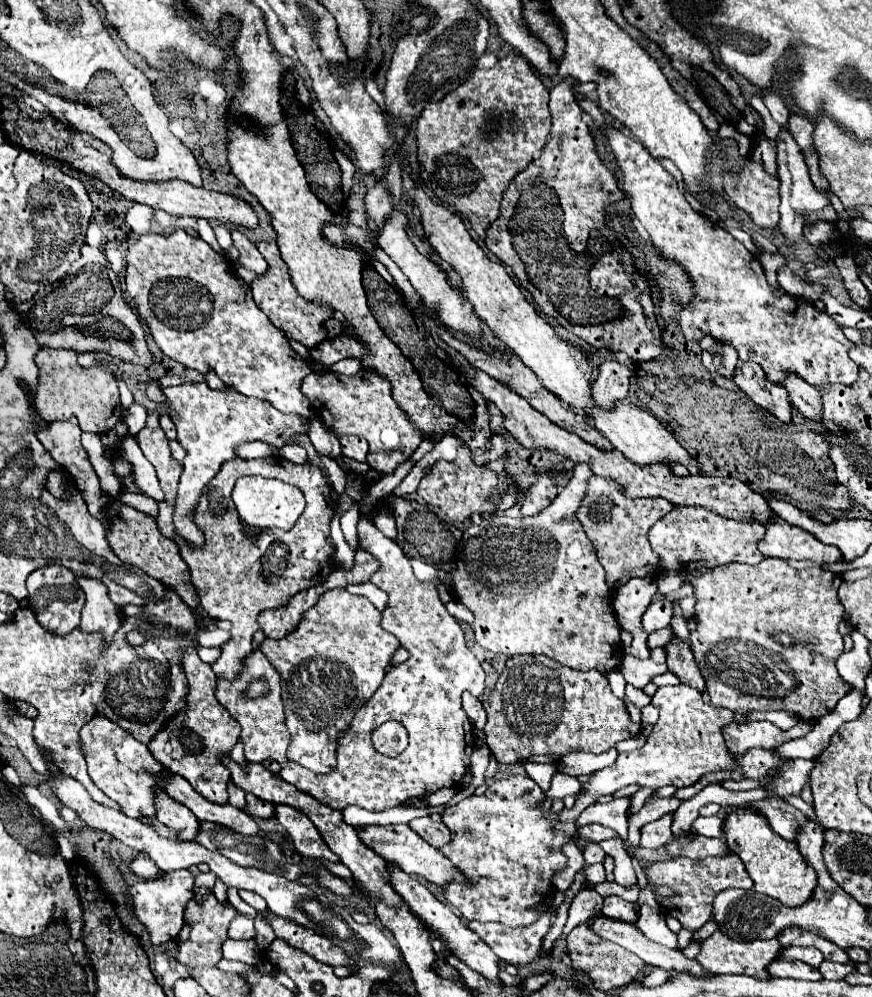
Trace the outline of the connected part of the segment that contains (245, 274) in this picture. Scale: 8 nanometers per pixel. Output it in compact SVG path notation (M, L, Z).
M232 228L232 238L234 238L234 246L240 252L240 256L234 260L234 270L244 282L252 284L256 276L266 272L268 264L258 252L258 248L254 248L254 244L248 240L248 236L240 228Z

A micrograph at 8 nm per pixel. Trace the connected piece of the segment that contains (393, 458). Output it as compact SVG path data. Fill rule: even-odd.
M362 368L354 376L342 376L330 370L322 376L312 372L302 382L302 392L314 404L314 412L326 424L326 428L336 430L338 434L366 438L370 446L368 466L382 476L392 474L400 464L410 460L422 442L422 432L418 432L418 428L406 420L406 412L394 404L394 398L390 396L390 380L382 380L382 376L370 372L368 368Z

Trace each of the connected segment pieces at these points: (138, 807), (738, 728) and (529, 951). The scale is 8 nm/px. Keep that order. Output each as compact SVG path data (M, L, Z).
M96 716L88 724L84 724L80 730L80 740L82 754L88 764L88 776L92 778L92 782L120 806L120 812L124 816L154 820L154 792L164 790L158 778L168 776L170 772L158 760L154 760L148 746L138 742L128 732L122 732L120 726L116 726L104 716Z
M798 720L798 724L788 731L782 731L770 722L744 722L744 724L730 722L722 728L722 734L730 752L742 756L750 748L772 750L782 742L806 736L810 730L812 724L808 720Z
M542 914L534 924L520 928L508 928L496 922L468 922L468 928L474 930L502 962L516 968L524 968L534 962L534 958L540 954L542 938L550 926L550 914Z

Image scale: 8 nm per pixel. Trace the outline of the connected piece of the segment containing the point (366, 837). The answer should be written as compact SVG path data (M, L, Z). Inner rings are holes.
M400 824L400 826L356 826L356 828L358 828L358 838L370 850L374 850L384 860L390 860L390 864L398 864L398 868L402 868L402 872L406 872L406 874L422 876L428 882L434 882L438 886L444 886L448 882L456 882L456 880L458 882L464 880L462 874L450 864L450 860L438 848L424 842L408 824Z

